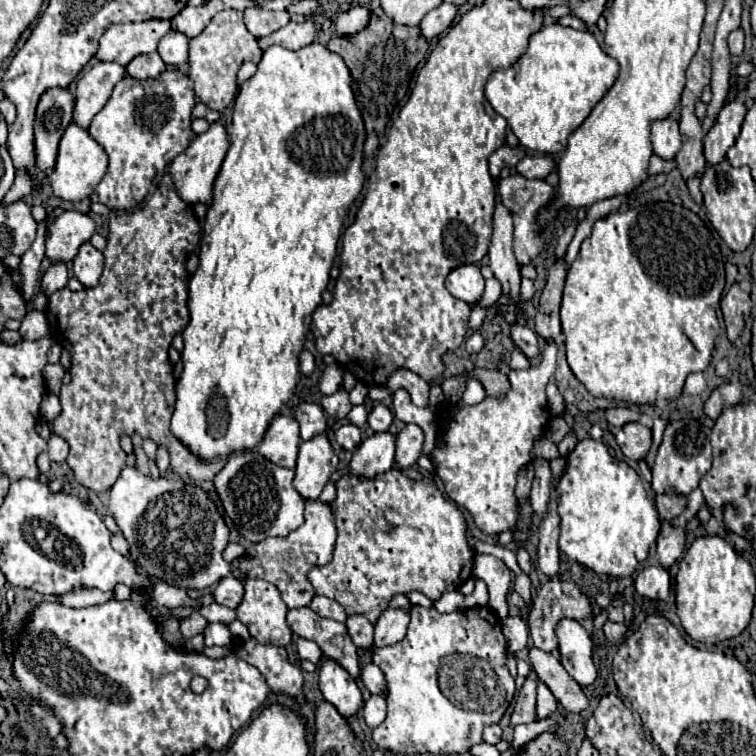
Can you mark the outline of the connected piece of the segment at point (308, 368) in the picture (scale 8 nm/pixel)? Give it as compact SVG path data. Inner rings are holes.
M303 351L303 353L299 355L299 369L301 369L301 373L311 375L311 371L315 369L315 359L313 359L312 353Z

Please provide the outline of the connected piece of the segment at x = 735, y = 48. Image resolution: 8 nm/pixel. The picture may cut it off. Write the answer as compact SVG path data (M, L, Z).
M735 29L731 35L729 35L729 51L731 55L743 55L745 51L745 33L743 29Z

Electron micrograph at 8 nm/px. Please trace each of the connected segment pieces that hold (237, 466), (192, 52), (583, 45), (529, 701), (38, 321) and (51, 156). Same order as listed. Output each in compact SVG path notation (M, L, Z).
M257 451L233 453L221 473L215 477L215 487L223 501L225 513L239 527L241 535L251 543L259 543L267 537L287 535L303 523L305 499L293 487L293 477L293 469L273 465Z
M227 9L217 13L205 31L189 41L189 77L195 83L195 97L209 109L225 109L237 95L237 71L243 61L261 61L257 37L253 37L245 23L243 11Z
M545 25L531 35L527 51L507 69L495 69L485 85L491 107L507 119L519 143L535 153L561 153L569 135L589 117L591 109L611 89L619 65L603 53L589 31Z
M527 679L517 695L517 703L515 703L515 711L511 715L511 725L519 725L519 723L533 723L537 719L535 713L535 681Z
M37 309L29 311L29 313L25 315L25 319L21 321L19 333L21 333L21 337L27 339L27 341L35 341L35 339L45 337L45 335L49 333L45 313L43 313L43 311L37 311Z
M49 89L37 107L35 119L35 165L51 173L57 161L57 147L63 131L73 121L73 97L67 89Z

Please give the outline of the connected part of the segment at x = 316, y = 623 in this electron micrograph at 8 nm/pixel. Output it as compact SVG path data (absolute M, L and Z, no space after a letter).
M309 607L291 609L287 613L287 625L291 631L303 639L315 641L323 655L337 661L341 667L345 667L353 679L357 679L359 689L365 699L369 699L369 691L363 687L359 679L359 661L357 661L357 647L351 641L345 623L337 623L333 619L323 619Z

